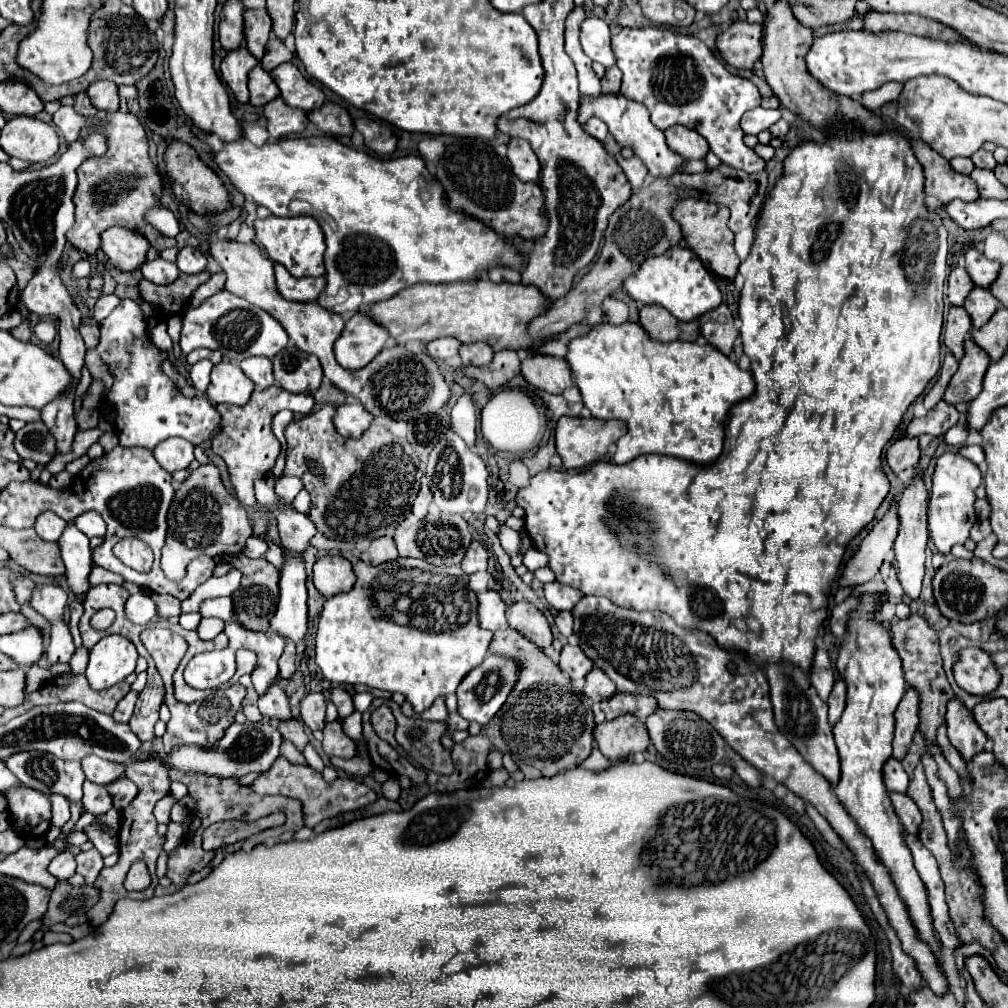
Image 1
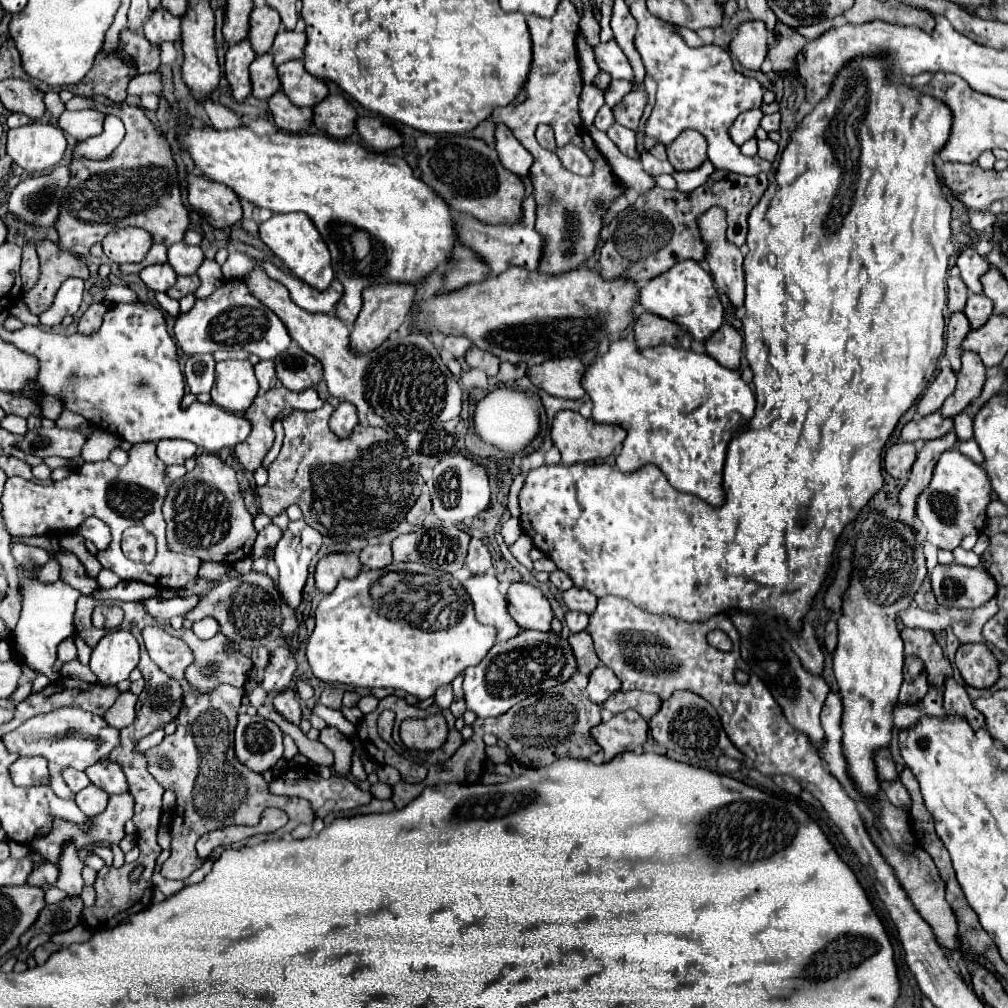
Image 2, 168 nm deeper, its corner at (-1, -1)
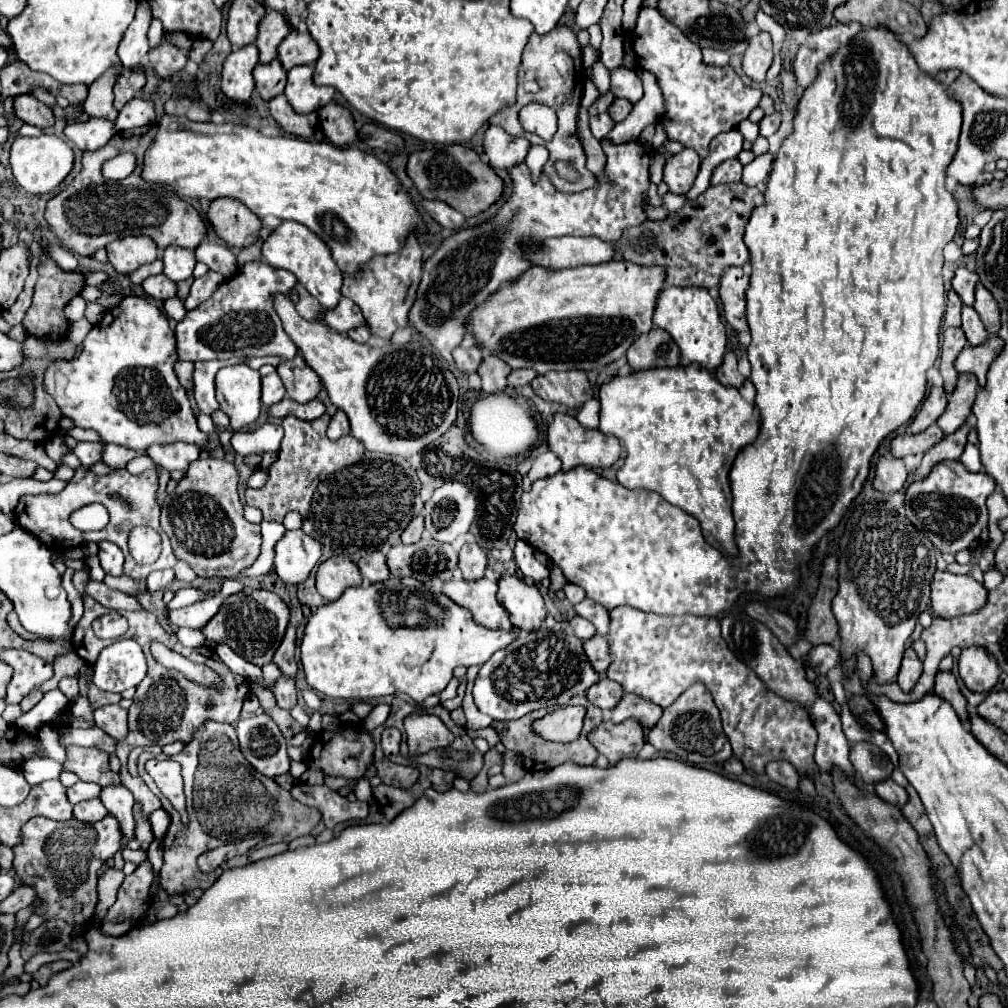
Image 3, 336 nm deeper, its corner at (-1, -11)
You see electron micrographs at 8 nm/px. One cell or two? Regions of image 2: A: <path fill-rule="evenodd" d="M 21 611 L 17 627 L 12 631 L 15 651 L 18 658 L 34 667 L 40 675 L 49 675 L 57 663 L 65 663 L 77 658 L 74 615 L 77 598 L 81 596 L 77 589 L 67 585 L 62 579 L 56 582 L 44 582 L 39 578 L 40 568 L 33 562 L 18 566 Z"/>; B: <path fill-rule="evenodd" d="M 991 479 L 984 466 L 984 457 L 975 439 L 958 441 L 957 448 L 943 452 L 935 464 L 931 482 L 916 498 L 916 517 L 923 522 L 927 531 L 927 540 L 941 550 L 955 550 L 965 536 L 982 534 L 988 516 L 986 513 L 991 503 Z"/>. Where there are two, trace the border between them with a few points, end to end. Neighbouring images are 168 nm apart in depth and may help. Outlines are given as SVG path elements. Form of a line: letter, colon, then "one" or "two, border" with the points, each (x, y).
A: two, border (73, 637), (66, 637), (56, 646), (56, 660), (58, 662)
B: two, border (956, 448), (977, 464), (983, 466)

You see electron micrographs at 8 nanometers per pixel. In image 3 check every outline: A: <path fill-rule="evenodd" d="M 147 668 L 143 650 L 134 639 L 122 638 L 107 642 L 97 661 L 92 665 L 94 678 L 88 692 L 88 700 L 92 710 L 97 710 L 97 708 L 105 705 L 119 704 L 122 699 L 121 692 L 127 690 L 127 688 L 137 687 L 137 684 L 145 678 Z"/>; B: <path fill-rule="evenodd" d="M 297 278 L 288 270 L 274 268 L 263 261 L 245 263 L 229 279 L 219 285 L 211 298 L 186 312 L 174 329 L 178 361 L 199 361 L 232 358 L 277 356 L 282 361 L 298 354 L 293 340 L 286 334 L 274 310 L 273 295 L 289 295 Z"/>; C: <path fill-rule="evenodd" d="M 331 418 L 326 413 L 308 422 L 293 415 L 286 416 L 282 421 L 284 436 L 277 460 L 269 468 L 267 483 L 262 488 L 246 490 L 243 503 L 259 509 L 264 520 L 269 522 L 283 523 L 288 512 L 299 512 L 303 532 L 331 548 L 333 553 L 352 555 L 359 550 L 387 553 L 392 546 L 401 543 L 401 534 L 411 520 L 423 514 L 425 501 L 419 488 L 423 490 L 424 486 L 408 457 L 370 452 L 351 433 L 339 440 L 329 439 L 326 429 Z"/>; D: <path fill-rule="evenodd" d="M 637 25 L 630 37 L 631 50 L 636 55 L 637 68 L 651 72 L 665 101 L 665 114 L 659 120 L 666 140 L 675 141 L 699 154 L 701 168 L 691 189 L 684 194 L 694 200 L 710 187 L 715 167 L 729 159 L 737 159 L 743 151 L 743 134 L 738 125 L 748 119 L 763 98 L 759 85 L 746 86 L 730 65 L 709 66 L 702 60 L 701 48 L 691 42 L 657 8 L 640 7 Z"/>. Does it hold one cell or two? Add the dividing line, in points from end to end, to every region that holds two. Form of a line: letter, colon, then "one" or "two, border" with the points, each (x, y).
A: two, border (92, 683), (101, 690), (120, 693)
B: one
C: one
D: two, border (737, 127), (735, 126), (719, 133), (709, 143), (707, 154), (703, 159)

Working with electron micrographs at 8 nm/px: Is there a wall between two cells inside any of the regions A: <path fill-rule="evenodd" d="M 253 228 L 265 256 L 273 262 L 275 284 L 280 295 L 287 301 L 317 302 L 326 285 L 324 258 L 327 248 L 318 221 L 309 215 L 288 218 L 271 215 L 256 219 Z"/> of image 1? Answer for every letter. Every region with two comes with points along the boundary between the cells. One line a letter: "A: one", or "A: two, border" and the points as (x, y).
A: two, border (273, 264), (275, 262), (281, 264), (296, 277), (324, 276)

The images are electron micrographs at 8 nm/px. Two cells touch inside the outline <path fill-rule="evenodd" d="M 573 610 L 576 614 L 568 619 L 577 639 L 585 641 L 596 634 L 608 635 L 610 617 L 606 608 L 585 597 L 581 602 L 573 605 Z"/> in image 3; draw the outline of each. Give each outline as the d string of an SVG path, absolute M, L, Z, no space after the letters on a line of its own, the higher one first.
M584 598L573 605L573 610L578 616L589 620L595 626L598 635L608 635L610 626L609 611L590 598Z
M574 615L568 618L570 621L570 627L572 632L574 632L575 637L581 641L585 641L589 638L593 638L596 635L596 629L589 620L583 618L582 616Z

